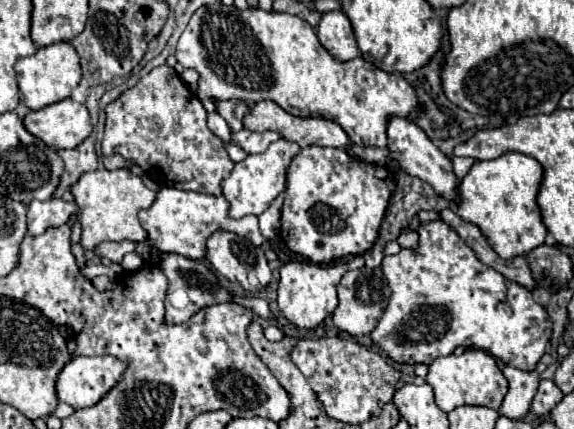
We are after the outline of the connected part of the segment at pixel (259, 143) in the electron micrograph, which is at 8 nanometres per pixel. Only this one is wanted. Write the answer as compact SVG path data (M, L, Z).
M242 129L240 133L232 133L232 139L246 151L246 153L262 153L266 151L266 147L274 141L278 141L282 135L278 135L276 131L262 131L262 133L254 133L248 129Z

